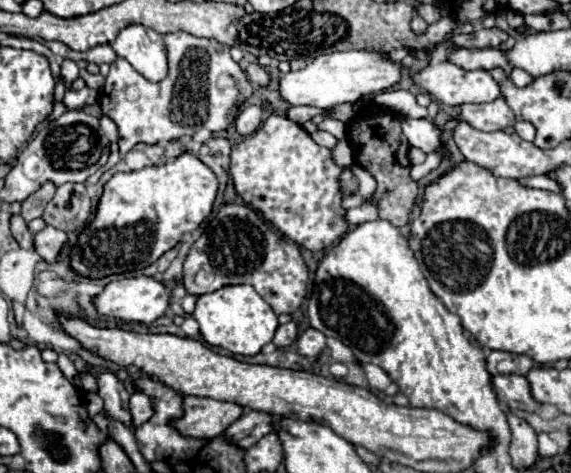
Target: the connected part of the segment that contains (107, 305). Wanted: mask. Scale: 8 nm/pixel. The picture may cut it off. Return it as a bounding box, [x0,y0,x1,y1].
[94,276,168,324]

